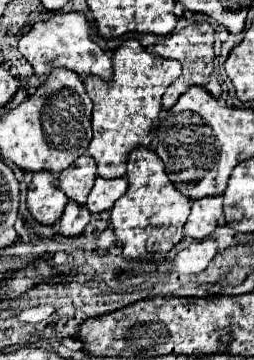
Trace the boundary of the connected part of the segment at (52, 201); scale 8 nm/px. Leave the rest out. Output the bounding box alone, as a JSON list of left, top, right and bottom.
[27,171,69,225]

